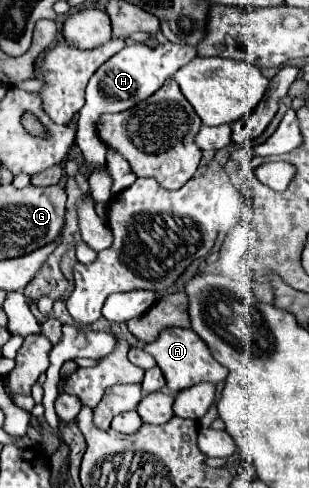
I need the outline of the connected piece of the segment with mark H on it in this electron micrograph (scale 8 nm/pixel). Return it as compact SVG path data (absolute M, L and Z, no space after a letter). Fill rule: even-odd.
M132 43L118 51L112 59L108 59L100 69L92 75L86 87L86 105L80 109L78 117L78 135L76 135L76 145L82 149L84 155L84 169L86 173L94 173L106 165L106 147L104 145L94 145L96 131L94 123L98 121L98 115L102 113L118 113L134 107L142 99L150 97L156 93L166 79L174 77L174 73L190 63L196 57L196 47L190 45L178 45L178 43L164 43L156 47L148 47L144 43Z

